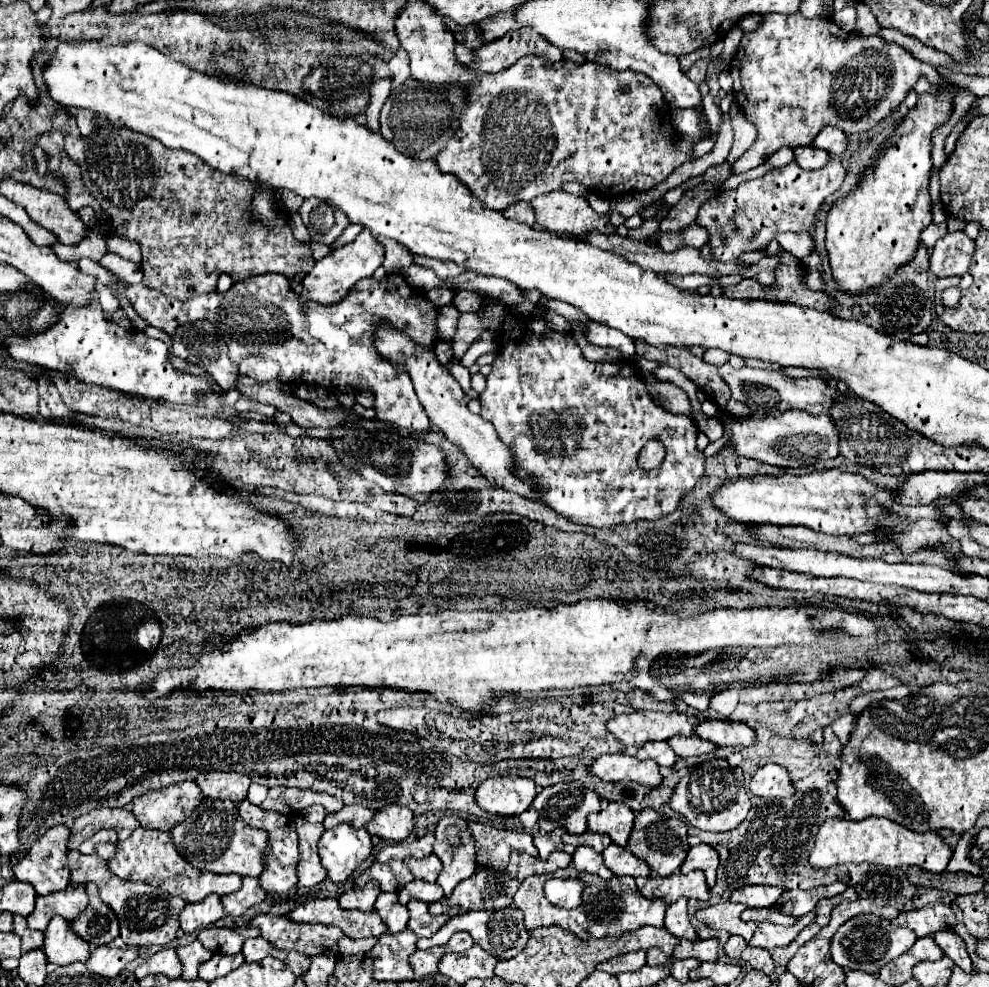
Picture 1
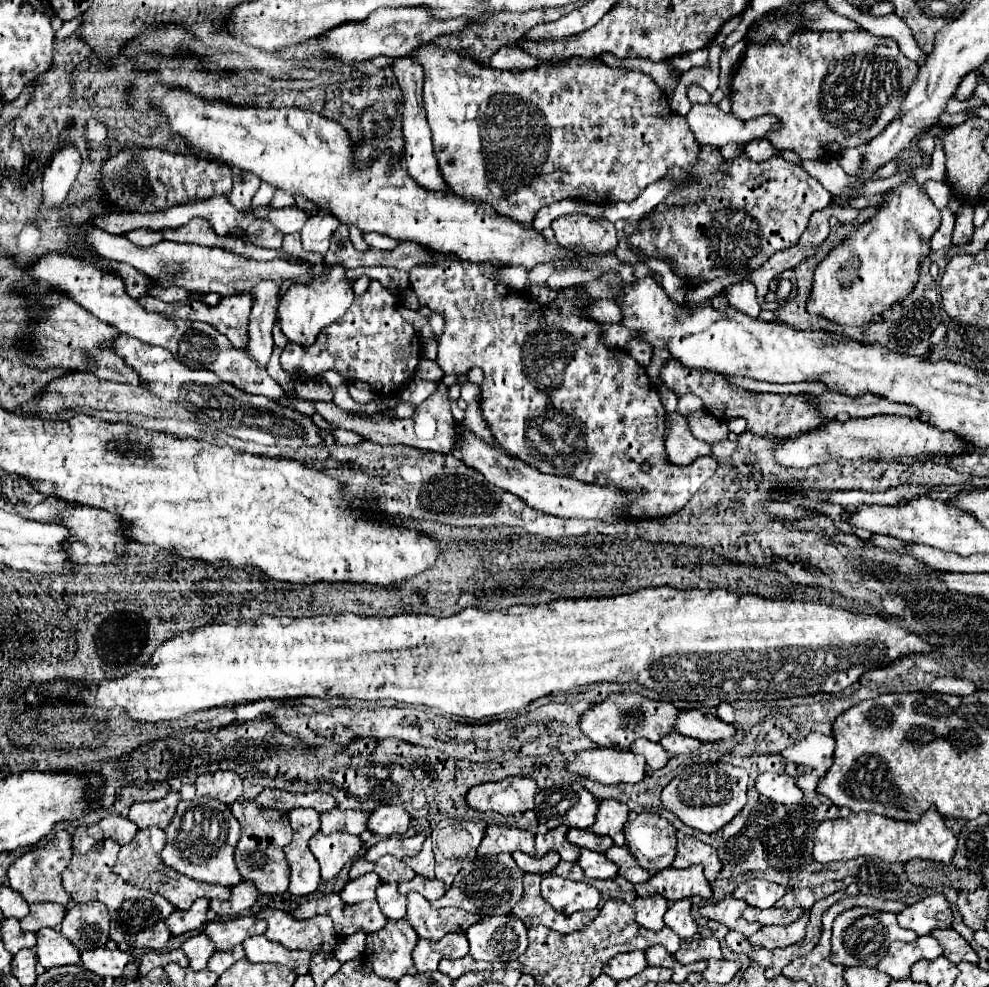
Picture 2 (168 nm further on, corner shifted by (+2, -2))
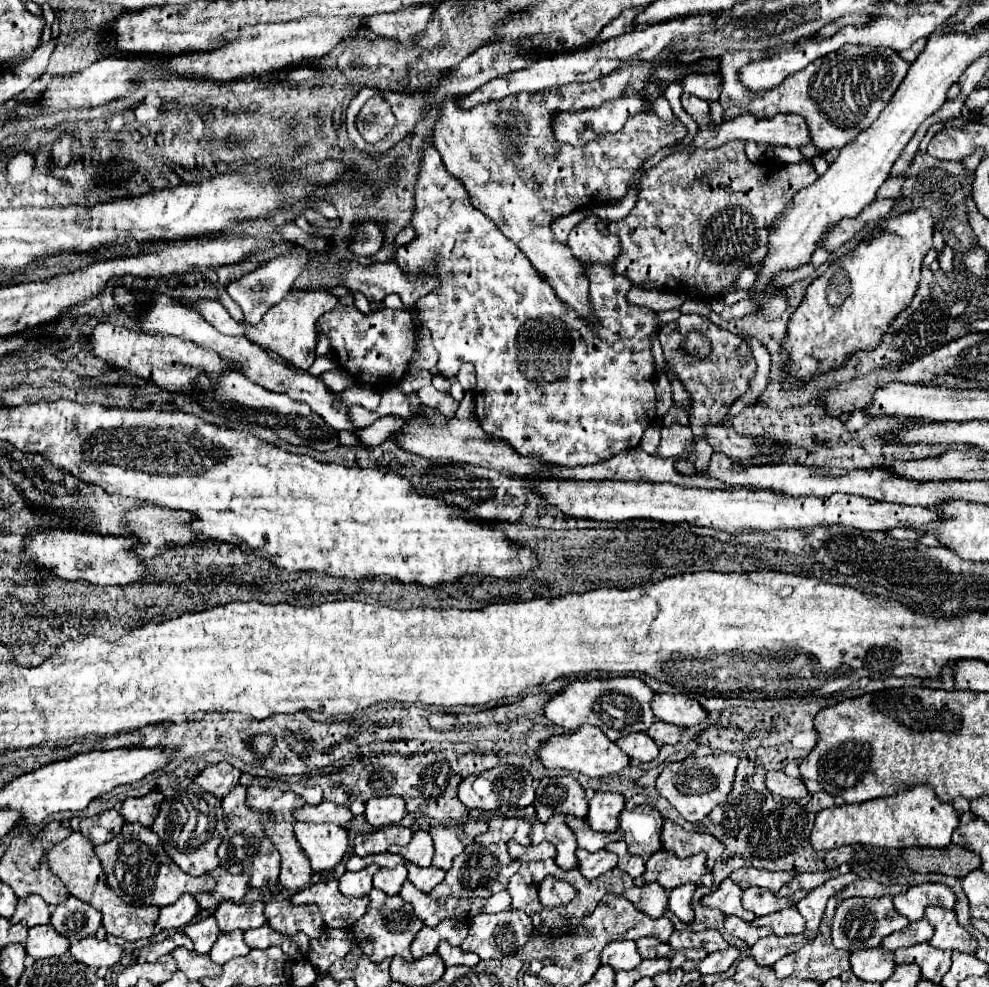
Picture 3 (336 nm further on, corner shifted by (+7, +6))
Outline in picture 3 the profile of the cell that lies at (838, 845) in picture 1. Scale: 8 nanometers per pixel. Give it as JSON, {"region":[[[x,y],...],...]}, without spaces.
{"region":[[[908,785],[892,797],[878,797],[854,805],[828,807],[816,813],[810,843],[816,851],[838,849],[852,843],[868,843],[876,847],[946,847],[958,827],[958,813],[952,803],[940,803],[928,785]]]}

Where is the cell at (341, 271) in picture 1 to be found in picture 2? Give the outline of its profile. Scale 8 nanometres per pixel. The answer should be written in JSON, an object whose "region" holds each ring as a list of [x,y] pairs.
{"region":[[[333,265],[333,271],[325,275],[325,279],[313,279],[313,283],[293,283],[279,305],[279,323],[281,331],[289,337],[289,341],[299,345],[313,345],[317,333],[329,323],[337,321],[345,315],[349,305],[355,299],[353,285],[345,279],[345,271],[341,265]]]}

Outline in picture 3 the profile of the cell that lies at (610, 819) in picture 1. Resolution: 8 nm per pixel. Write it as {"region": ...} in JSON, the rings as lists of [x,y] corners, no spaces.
{"region":[[[594,793],[594,797],[588,801],[588,825],[594,831],[612,833],[618,829],[618,817],[624,809],[624,795],[618,793]]]}

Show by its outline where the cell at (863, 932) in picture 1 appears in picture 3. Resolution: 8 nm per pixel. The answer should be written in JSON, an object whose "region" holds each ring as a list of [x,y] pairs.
{"region":[[[852,897],[848,901],[842,901],[836,909],[834,925],[832,925],[832,939],[834,947],[846,949],[846,951],[858,951],[858,949],[874,949],[882,943],[882,939],[894,931],[900,931],[910,921],[900,915],[894,909],[892,897]]]}

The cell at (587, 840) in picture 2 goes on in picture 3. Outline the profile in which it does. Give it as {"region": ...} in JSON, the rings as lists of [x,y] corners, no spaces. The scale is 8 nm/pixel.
{"region":[[[572,815],[566,817],[566,823],[568,827],[576,833],[578,837],[578,847],[594,853],[594,851],[600,851],[604,849],[608,843],[612,841],[620,841],[622,839],[622,831],[614,831],[614,833],[598,833],[598,831],[592,831],[586,823],[586,819],[576,819]]]}

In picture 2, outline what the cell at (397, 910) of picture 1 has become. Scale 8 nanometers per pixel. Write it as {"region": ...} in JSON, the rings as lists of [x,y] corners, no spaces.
{"region":[[[381,883],[377,887],[377,903],[379,903],[383,915],[389,917],[391,921],[405,919],[407,897],[397,893],[397,883]]]}

